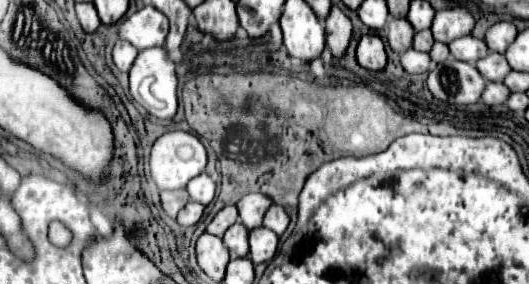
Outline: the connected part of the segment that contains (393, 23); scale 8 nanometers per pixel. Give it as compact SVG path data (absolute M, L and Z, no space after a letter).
M390 16L388 24L386 24L386 38L394 52L398 52L398 54L406 52L412 46L410 40L414 38L414 28L408 24L406 18Z

